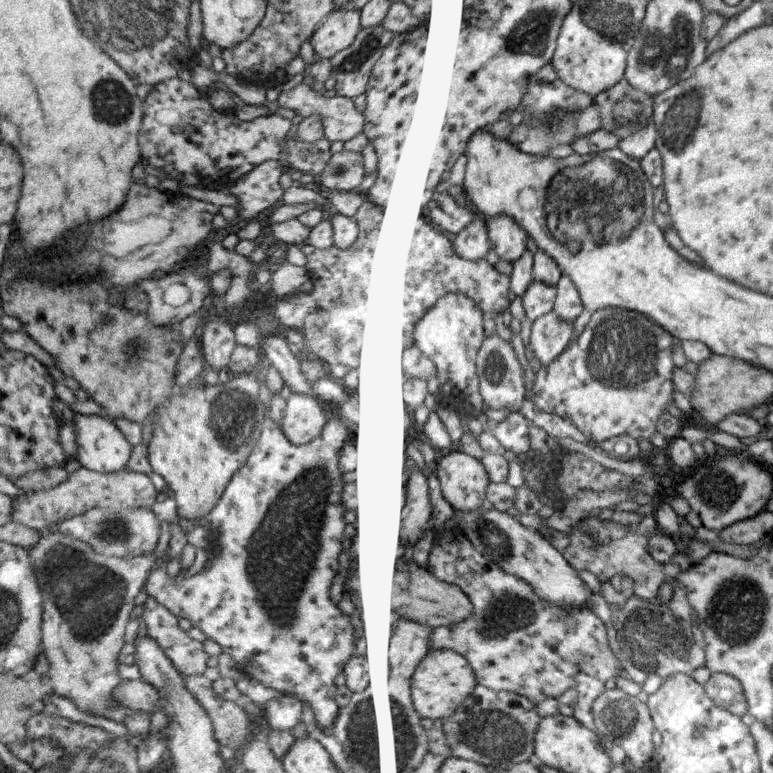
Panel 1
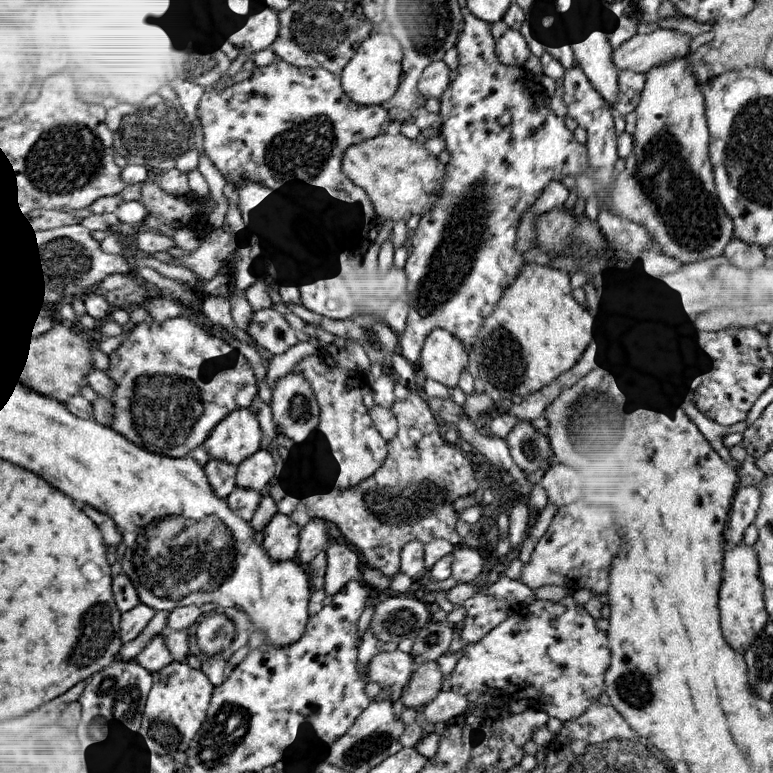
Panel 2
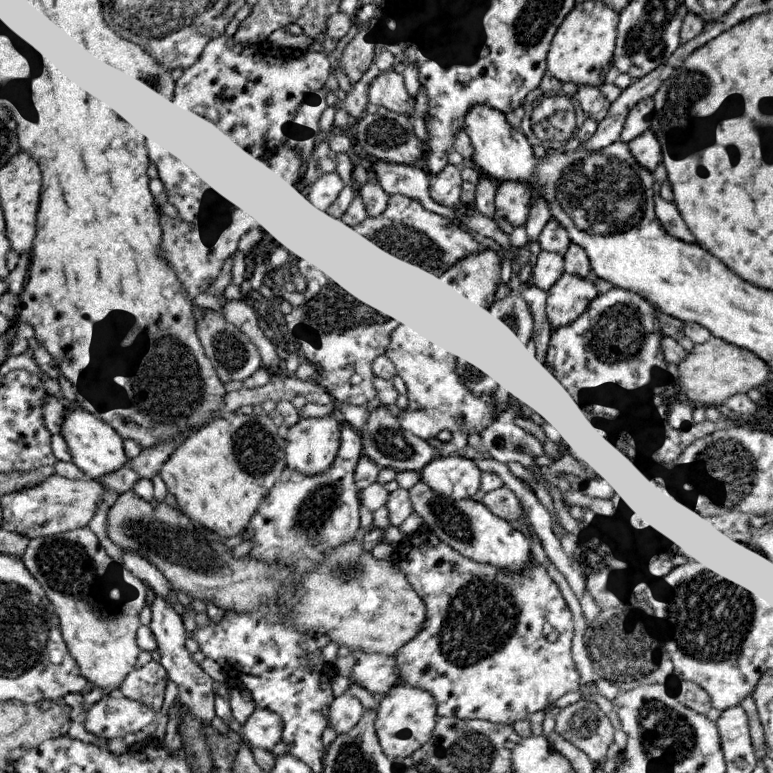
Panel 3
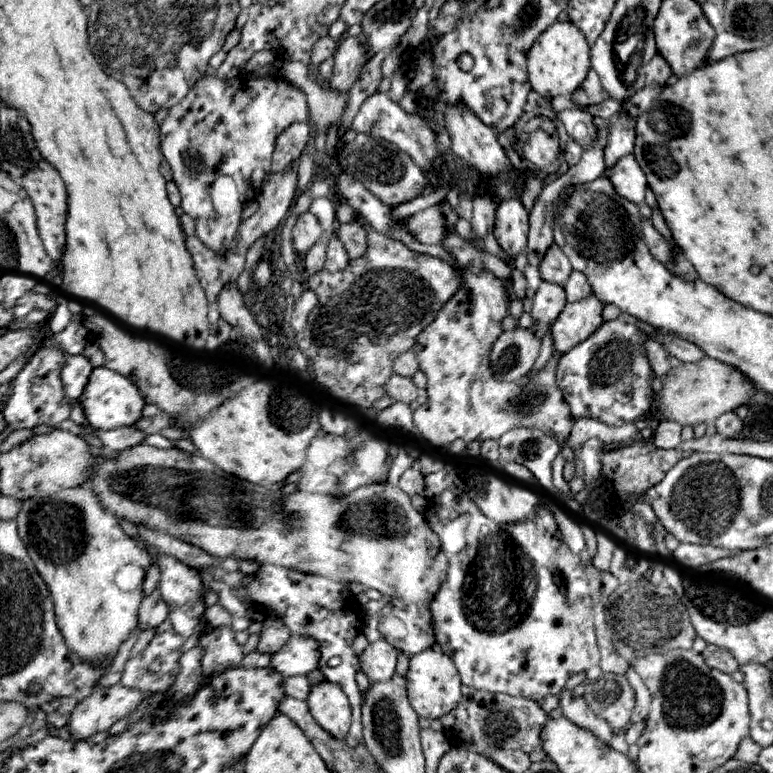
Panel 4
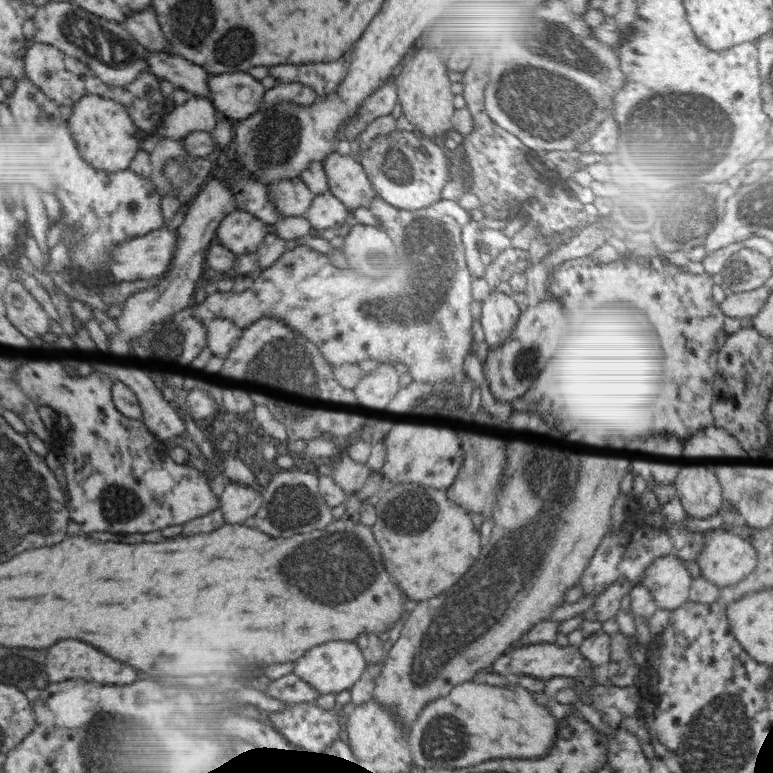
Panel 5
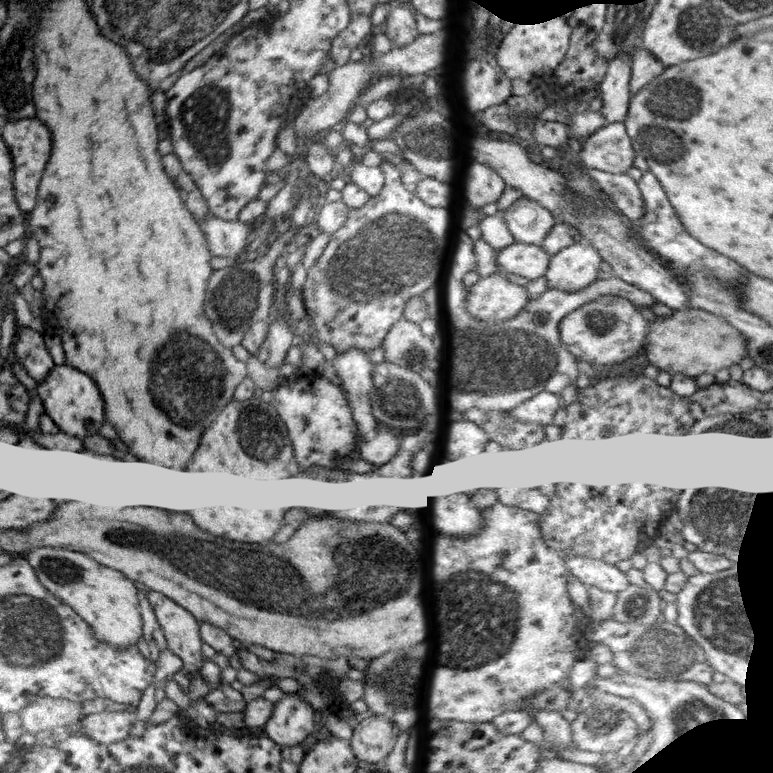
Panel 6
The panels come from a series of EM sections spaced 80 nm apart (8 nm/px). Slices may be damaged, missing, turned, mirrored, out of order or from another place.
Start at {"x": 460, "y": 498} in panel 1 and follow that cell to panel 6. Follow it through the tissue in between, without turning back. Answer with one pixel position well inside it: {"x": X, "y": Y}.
{"x": 460, "y": 439}

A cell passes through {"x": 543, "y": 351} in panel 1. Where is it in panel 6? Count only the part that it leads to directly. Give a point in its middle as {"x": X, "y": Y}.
{"x": 573, "y": 267}

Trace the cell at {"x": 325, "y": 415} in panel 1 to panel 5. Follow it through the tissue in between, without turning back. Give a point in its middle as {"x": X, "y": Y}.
{"x": 420, "y": 447}

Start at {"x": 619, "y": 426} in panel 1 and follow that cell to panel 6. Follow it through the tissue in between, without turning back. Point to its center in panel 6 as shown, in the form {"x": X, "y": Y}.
{"x": 604, "y": 331}

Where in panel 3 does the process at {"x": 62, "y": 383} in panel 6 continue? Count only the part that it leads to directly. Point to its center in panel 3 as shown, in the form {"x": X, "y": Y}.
{"x": 96, "y": 448}

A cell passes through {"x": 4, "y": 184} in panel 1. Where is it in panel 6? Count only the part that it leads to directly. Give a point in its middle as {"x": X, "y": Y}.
{"x": 31, "y": 141}

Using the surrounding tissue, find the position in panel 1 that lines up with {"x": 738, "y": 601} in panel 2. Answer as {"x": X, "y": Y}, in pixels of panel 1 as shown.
{"x": 0, "y": 183}

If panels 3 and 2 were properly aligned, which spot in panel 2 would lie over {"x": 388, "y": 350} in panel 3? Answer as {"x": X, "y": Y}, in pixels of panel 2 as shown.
{"x": 382, "y": 450}

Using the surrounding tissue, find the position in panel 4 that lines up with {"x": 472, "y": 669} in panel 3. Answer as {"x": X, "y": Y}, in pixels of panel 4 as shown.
{"x": 493, "y": 641}

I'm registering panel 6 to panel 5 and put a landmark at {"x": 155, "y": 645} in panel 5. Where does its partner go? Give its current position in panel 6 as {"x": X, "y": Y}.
{"x": 61, "y": 219}

